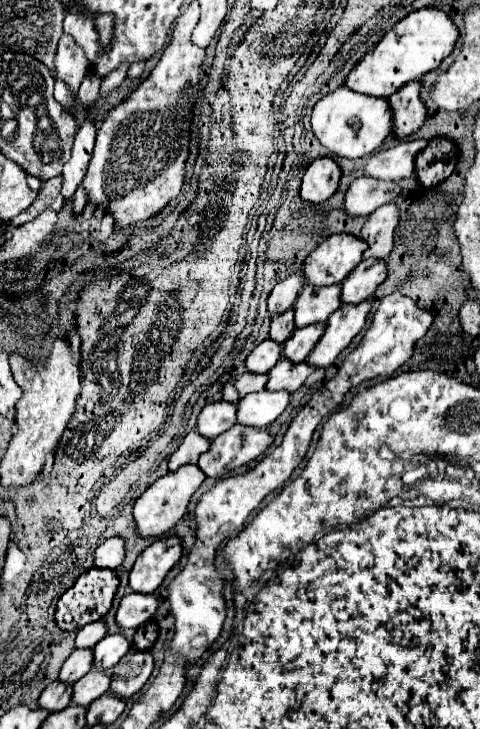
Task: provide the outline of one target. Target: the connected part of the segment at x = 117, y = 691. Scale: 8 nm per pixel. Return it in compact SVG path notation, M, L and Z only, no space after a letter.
M131 650L113 666L109 692L119 698L129 698L143 688L153 672L153 656L149 650Z

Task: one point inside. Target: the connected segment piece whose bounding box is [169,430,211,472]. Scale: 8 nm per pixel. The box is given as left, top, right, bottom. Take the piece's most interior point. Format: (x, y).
(194, 445)

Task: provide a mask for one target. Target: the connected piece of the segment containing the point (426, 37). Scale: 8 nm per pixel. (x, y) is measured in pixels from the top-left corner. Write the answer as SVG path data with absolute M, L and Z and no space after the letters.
M421 8L403 18L393 30L389 30L383 40L375 46L375 50L367 52L367 56L355 66L355 70L345 80L345 86L379 98L389 98L409 80L417 80L427 72L435 70L443 58L447 58L459 40L459 28L453 18L437 8Z

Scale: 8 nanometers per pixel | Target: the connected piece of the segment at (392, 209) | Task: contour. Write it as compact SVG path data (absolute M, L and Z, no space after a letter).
M395 202L383 204L373 214L369 214L361 230L361 238L367 240L369 244L363 258L385 260L393 250L393 238L395 238L397 224L399 224L399 208L395 206Z

